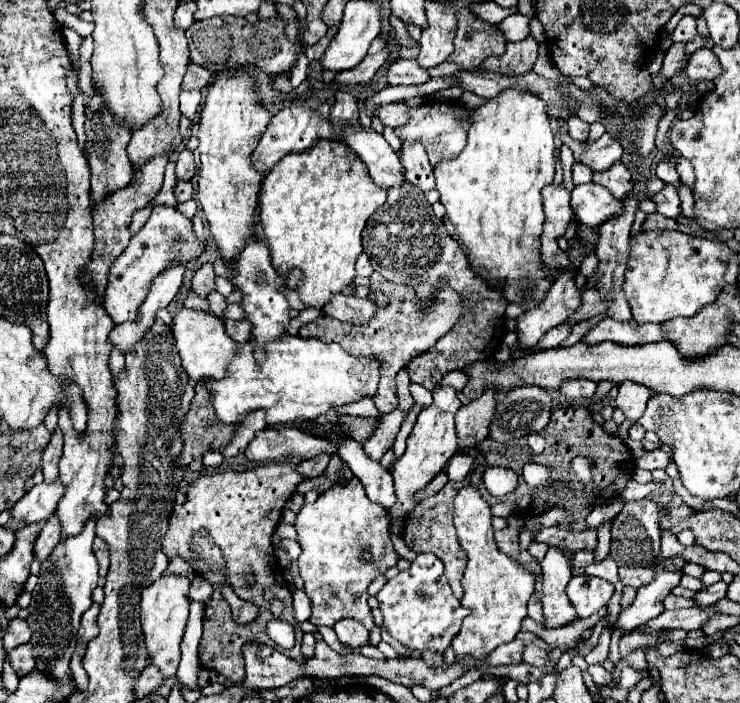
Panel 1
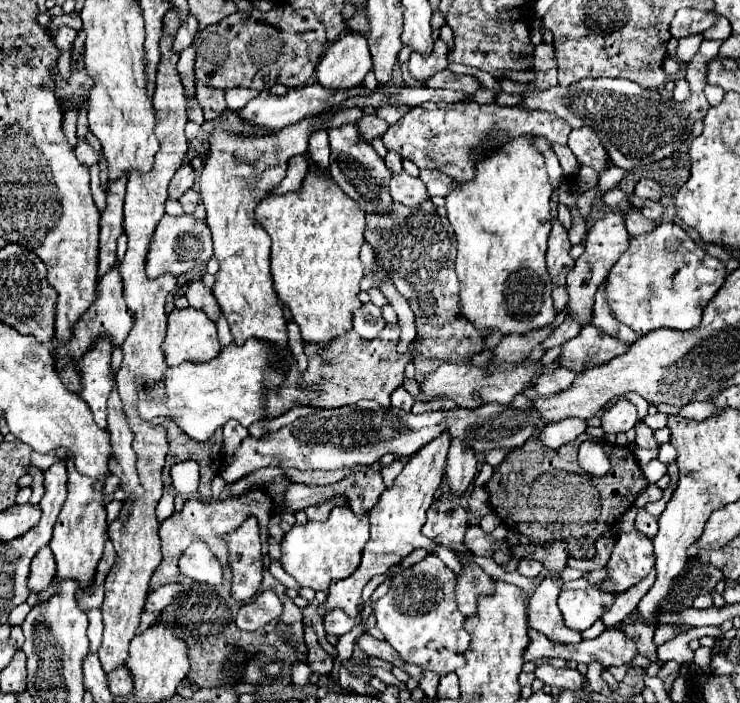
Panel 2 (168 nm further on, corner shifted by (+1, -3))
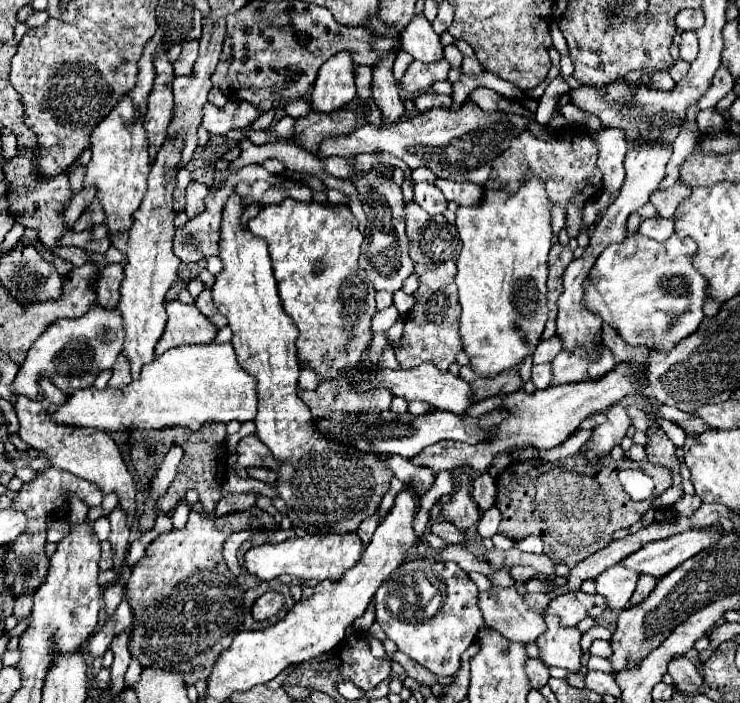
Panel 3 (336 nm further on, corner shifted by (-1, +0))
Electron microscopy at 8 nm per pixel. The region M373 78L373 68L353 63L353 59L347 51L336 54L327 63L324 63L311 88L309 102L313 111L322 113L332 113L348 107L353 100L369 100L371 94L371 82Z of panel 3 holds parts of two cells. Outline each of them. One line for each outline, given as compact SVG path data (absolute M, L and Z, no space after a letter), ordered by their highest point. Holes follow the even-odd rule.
M342 51L320 67L309 95L313 111L332 113L357 99L354 64L347 51Z
M354 64L354 75L358 101L369 100L372 96L371 82L373 78L373 68Z

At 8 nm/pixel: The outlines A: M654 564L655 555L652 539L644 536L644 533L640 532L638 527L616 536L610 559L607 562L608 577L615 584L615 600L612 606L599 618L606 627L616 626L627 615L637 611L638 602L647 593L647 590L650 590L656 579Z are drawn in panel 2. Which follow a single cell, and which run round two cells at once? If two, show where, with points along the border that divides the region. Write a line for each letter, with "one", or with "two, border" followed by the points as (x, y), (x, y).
A: two, border (653, 569), (629, 588), (615, 595)

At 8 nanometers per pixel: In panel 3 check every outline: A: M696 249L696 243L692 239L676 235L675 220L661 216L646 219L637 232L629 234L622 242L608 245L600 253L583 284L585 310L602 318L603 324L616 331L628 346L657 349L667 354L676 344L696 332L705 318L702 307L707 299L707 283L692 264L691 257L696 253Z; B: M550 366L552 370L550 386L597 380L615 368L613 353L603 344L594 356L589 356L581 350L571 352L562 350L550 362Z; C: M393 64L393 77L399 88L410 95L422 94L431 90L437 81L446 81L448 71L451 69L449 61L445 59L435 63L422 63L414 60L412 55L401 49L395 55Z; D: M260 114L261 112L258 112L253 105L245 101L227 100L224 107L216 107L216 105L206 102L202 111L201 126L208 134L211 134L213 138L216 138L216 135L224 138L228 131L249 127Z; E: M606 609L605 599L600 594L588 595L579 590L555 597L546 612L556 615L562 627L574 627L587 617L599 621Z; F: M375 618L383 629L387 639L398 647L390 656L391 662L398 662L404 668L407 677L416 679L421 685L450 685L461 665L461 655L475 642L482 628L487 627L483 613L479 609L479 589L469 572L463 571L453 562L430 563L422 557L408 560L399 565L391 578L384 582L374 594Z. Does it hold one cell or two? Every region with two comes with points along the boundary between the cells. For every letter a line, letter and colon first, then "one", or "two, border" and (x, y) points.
A: two, border (637, 232), (639, 231), (656, 241), (665, 240), (674, 233)
B: one
C: two, border (413, 59), (404, 71), (398, 83)
D: one
E: one
F: two, border (398, 650), (401, 650), (425, 666), (433, 674), (452, 676)

